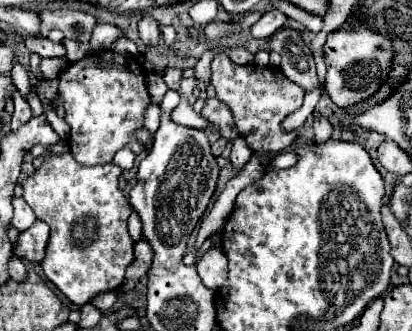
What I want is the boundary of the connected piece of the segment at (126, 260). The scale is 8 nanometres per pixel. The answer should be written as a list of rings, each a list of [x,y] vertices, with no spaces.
[[[64,153],[62,157],[50,157],[44,161],[44,165],[22,183],[26,203],[34,209],[40,221],[50,225],[46,255],[40,263],[44,275],[76,305],[86,305],[96,295],[118,289],[124,283],[126,267],[134,261],[134,241],[128,233],[128,217],[132,207],[118,187],[120,175],[122,169],[114,163],[84,167],[76,163],[72,153]]]

